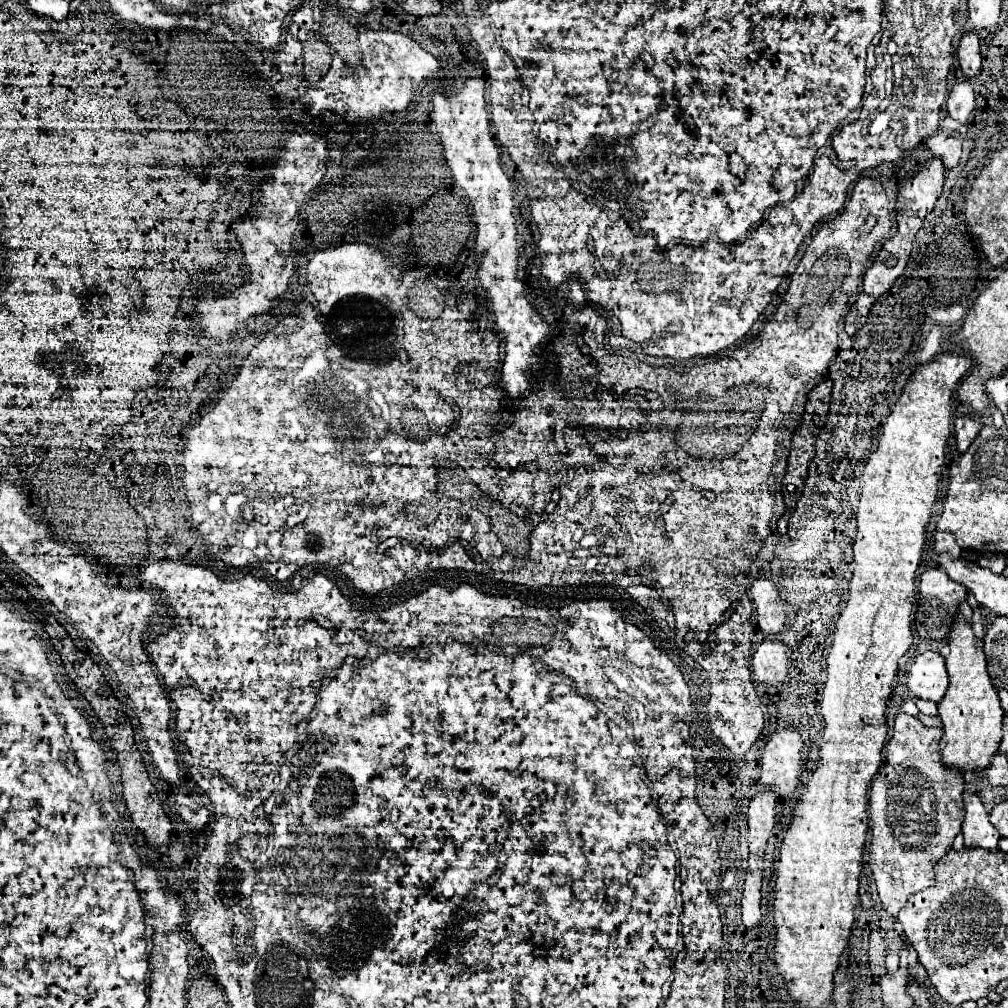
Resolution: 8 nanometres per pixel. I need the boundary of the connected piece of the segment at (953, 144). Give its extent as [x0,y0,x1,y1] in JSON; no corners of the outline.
[927,118,967,168]

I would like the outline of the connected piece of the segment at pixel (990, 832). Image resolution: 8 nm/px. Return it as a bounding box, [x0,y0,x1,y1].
[963,794,999,850]

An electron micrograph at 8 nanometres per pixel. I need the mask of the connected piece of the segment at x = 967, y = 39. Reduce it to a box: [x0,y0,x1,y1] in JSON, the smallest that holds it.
[957,32,981,78]

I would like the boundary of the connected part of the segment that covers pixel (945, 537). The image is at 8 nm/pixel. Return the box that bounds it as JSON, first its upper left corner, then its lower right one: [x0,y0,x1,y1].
[935,532,961,558]

